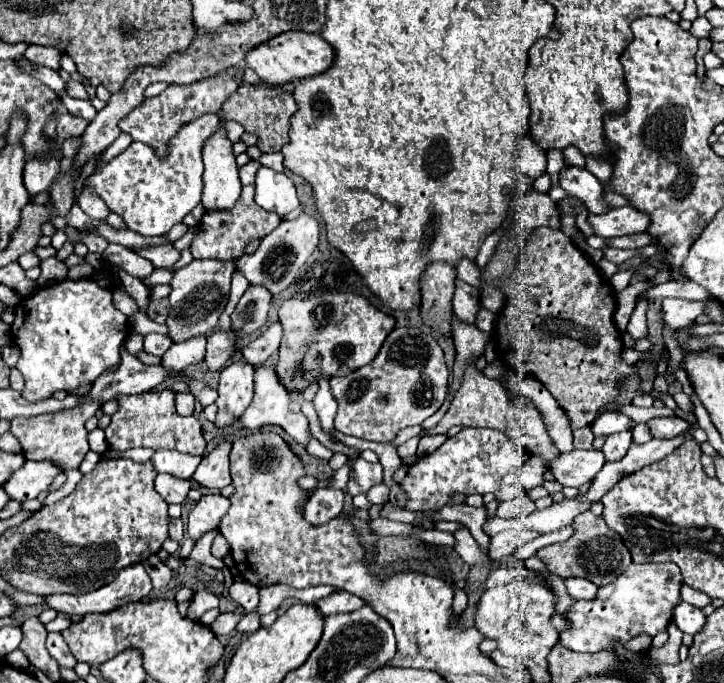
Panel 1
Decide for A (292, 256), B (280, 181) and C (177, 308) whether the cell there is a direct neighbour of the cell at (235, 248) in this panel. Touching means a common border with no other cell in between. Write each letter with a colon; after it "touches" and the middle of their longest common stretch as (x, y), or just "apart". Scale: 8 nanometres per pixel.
A: touches (272, 231)
B: touches (262, 207)
C: touches (215, 259)

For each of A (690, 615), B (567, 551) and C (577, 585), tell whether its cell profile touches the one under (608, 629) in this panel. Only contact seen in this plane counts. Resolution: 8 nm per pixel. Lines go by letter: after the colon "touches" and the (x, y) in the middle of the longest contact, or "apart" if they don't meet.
A: touches (673, 610)
B: touches (617, 576)
C: touches (588, 599)

